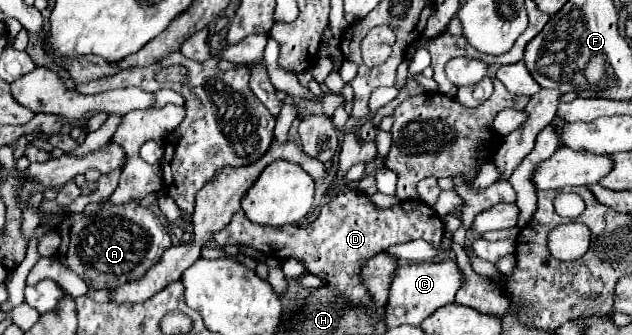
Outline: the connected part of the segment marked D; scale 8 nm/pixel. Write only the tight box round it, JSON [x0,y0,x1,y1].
[214,193,444,307]

